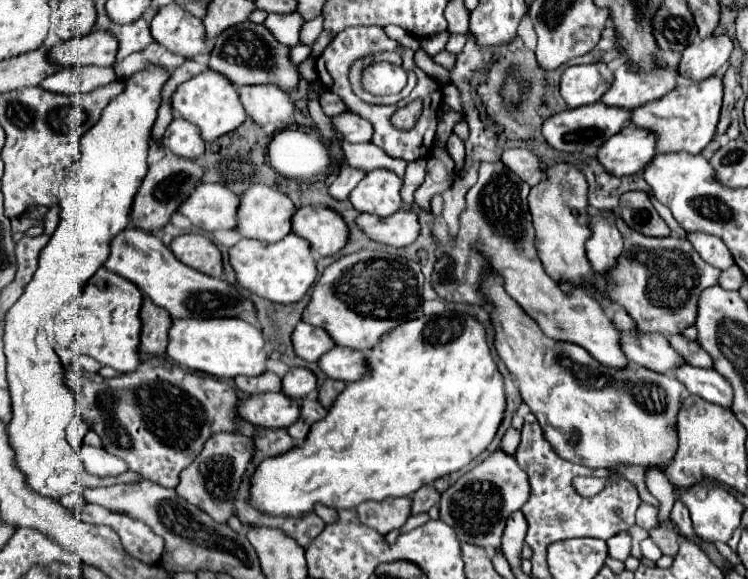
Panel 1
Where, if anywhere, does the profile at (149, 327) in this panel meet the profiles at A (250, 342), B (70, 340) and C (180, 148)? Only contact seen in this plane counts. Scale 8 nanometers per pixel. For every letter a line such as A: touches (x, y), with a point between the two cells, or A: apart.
A: touches (168, 336)
B: touches (141, 324)
C: apart

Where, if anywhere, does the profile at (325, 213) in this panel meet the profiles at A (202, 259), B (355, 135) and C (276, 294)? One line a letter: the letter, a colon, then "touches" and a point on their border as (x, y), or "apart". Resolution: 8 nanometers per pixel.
A: apart
B: apart
C: touches (307, 241)

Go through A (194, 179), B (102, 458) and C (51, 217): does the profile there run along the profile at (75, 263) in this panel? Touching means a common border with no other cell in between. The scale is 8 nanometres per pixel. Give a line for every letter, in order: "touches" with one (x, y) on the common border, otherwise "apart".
A: touches (135, 195)
B: touches (95, 474)
C: touches (58, 221)

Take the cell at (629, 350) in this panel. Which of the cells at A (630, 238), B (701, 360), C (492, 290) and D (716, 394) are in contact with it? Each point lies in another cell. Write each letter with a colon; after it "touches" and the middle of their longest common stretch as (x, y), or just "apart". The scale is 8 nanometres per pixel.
A: touches (651, 332)
B: touches (675, 350)
C: touches (649, 369)
D: touches (677, 366)

